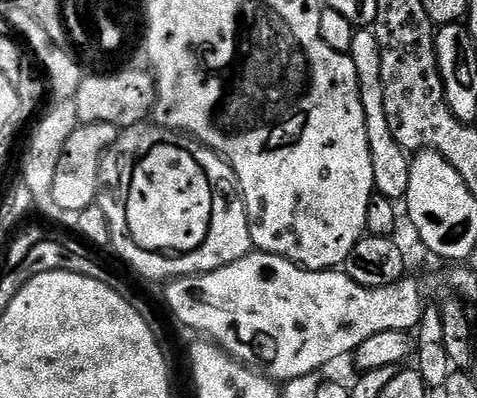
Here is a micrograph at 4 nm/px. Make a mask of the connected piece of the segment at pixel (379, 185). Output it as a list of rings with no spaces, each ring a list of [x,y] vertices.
[[[356,29],[350,50],[354,69],[358,73],[358,85],[362,97],[362,109],[366,117],[366,137],[370,141],[370,161],[374,165],[375,194],[393,201],[400,201],[410,189],[410,155],[394,141],[390,133],[390,124],[386,122],[386,97],[382,85],[382,57],[376,40],[375,30]]]

